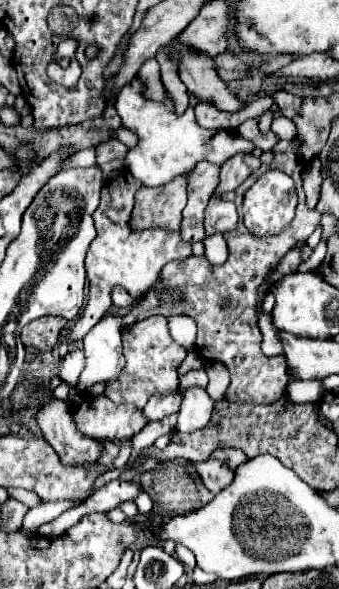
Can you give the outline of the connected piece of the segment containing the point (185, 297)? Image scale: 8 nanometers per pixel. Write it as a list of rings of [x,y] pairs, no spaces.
[[[299,192],[299,204],[297,204],[297,214],[295,220],[291,222],[291,226],[287,230],[283,230],[283,234],[275,234],[271,238],[255,238],[243,224],[237,224],[235,230],[225,232],[225,242],[229,246],[229,258],[219,264],[213,266],[205,256],[189,256],[183,260],[173,260],[161,270],[161,280],[157,282],[155,290],[147,290],[133,306],[131,310],[121,318],[121,330],[127,330],[129,326],[151,318],[151,316],[175,316],[175,314],[183,314],[183,316],[191,316],[197,326],[199,326],[199,334],[197,334],[197,342],[195,348],[199,350],[199,354],[205,360],[211,362],[223,362],[229,372],[231,372],[231,384],[227,388],[225,398],[229,402],[255,402],[255,404],[271,404],[275,400],[279,400],[285,392],[287,386],[287,360],[283,358],[267,358],[261,352],[261,330],[257,326],[257,300],[259,300],[259,286],[267,280],[269,272],[273,272],[281,258],[299,242],[299,240],[307,240],[311,236],[311,232],[315,230],[315,226],[319,224],[321,214],[319,212],[311,212],[305,204],[305,194]]]

